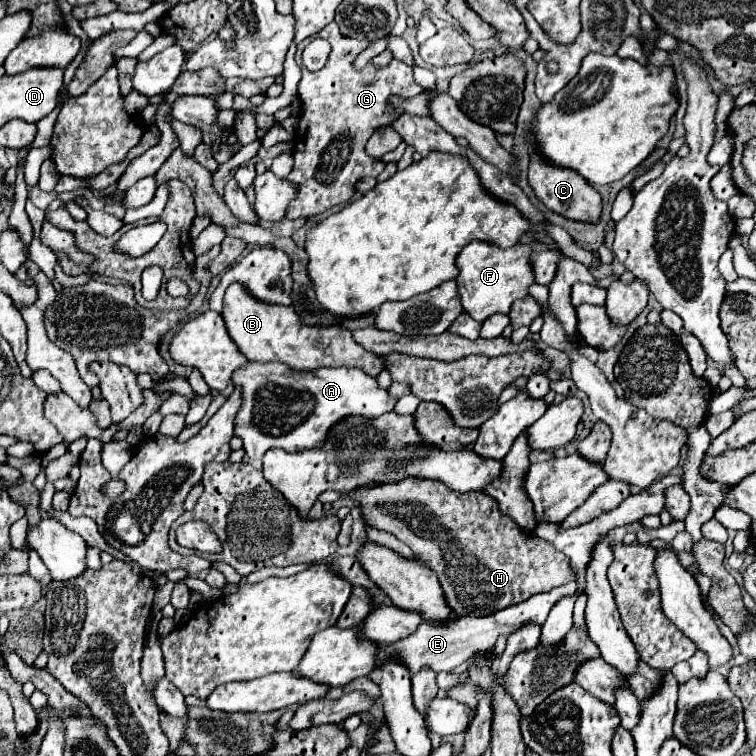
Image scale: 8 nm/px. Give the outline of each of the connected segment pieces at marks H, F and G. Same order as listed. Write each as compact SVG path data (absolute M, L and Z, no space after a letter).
M405 478L397 484L383 484L365 492L351 492L351 498L357 500L365 524L393 532L413 550L417 562L425 564L439 576L445 602L457 616L489 616L501 608L519 604L533 594L549 592L549 588L577 580L577 574L571 570L571 562L563 552L557 552L551 544L541 542L535 534L525 532L509 516L501 514L497 502L487 494L465 496L447 488L441 480Z
M471 240L457 256L459 266L457 284L461 290L463 310L469 312L479 322L497 312L509 314L513 300L525 298L535 282L531 254L533 254L531 244L515 244L511 248L501 248L497 244L489 244L483 240Z
M335 22L327 24L321 32L311 36L311 40L313 38L329 40L331 54L321 70L309 72L301 64L301 52L305 44L303 42L297 44L295 62L299 64L303 74L299 82L299 98L303 104L299 126L307 126L307 130L303 136L295 138L293 146L295 168L287 176L287 180L299 186L297 200L289 204L287 212L287 218L291 220L317 216L333 208L335 204L349 202L351 196L355 194L355 184L361 178L365 176L377 178L385 170L385 164L381 160L371 158L365 152L365 144L377 128L391 124L393 116L401 114L389 106L387 102L389 96L399 94L403 98L411 98L423 92L423 88L413 80L413 70L403 60L397 58L393 58L391 64L385 68L369 64L365 70L355 72L351 64L355 56L367 48L367 42L343 36Z

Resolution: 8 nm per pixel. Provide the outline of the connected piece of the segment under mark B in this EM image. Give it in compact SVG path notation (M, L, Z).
M231 284L223 298L223 320L229 336L249 360L277 360L297 370L321 366L383 366L381 358L357 344L343 328L311 328L301 324L291 306L267 304L247 292L243 284Z

